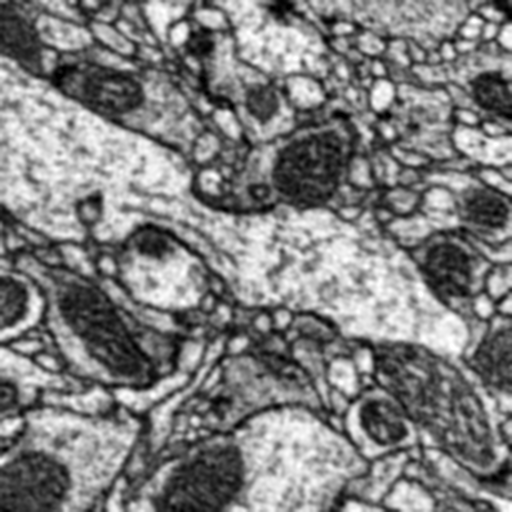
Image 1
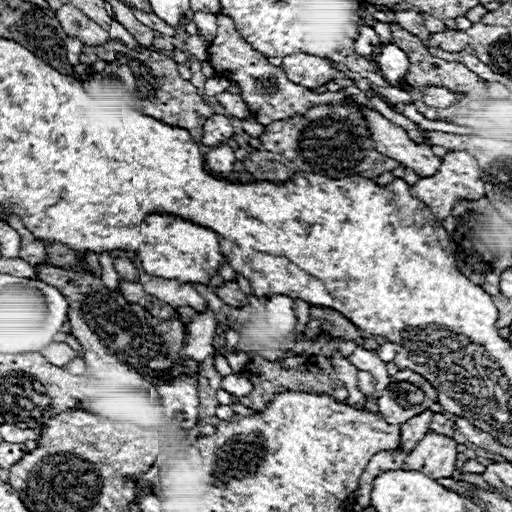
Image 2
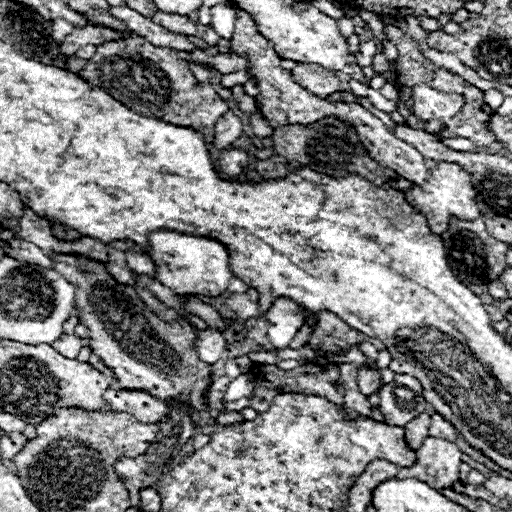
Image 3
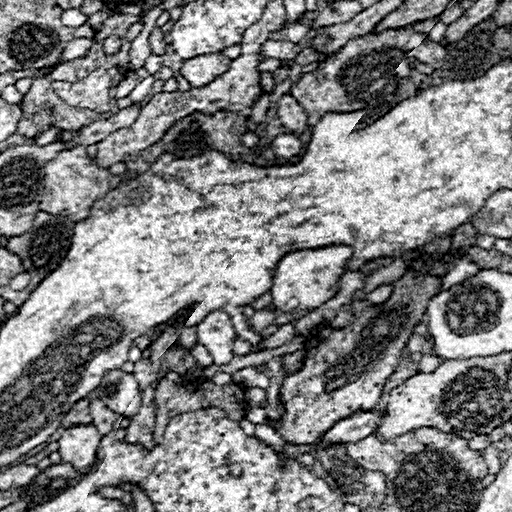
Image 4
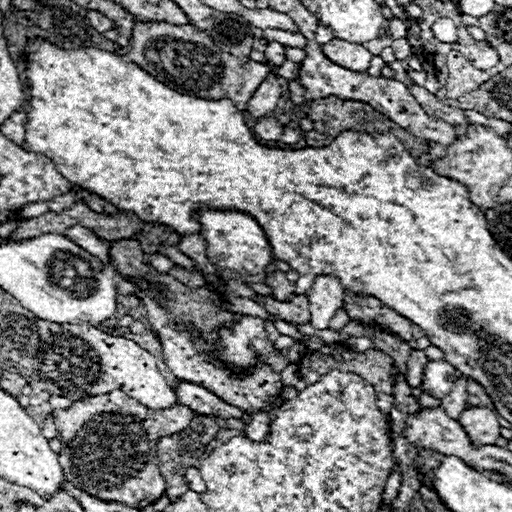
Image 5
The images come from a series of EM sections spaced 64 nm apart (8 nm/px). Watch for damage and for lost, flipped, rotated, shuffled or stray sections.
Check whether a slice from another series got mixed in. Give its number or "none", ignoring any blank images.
none

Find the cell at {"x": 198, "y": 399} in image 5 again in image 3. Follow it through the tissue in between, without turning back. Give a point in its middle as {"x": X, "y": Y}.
{"x": 145, "y": 407}

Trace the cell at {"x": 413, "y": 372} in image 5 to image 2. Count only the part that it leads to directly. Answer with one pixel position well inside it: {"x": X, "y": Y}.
{"x": 367, "y": 383}

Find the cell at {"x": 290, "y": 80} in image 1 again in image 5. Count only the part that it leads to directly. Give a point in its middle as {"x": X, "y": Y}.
{"x": 354, "y": 56}

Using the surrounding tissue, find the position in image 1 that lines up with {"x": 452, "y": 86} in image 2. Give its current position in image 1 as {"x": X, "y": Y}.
{"x": 430, "y": 117}

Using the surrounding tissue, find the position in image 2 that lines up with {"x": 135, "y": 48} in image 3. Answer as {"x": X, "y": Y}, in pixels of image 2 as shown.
{"x": 135, "y": 49}

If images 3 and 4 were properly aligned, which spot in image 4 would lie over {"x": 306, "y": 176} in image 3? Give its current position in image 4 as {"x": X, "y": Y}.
{"x": 214, "y": 164}

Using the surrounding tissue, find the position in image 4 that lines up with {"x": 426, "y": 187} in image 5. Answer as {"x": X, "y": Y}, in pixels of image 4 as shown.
{"x": 130, "y": 203}

